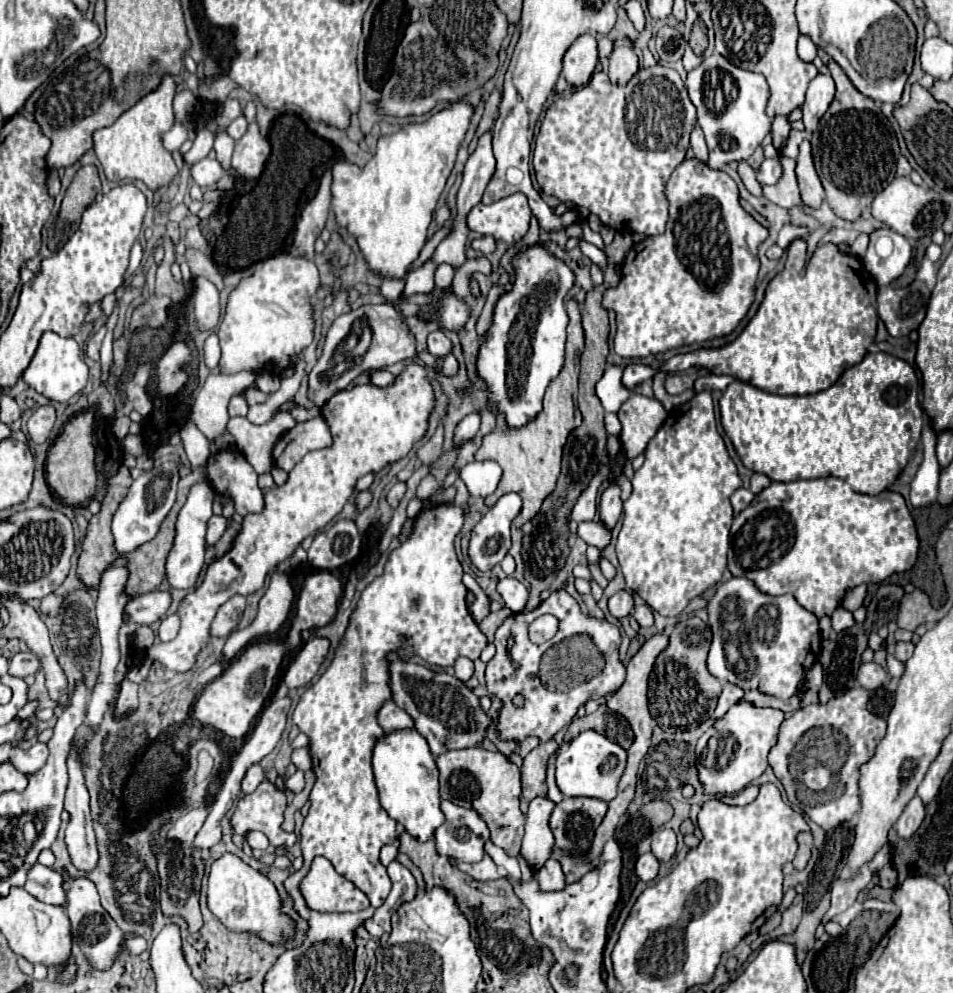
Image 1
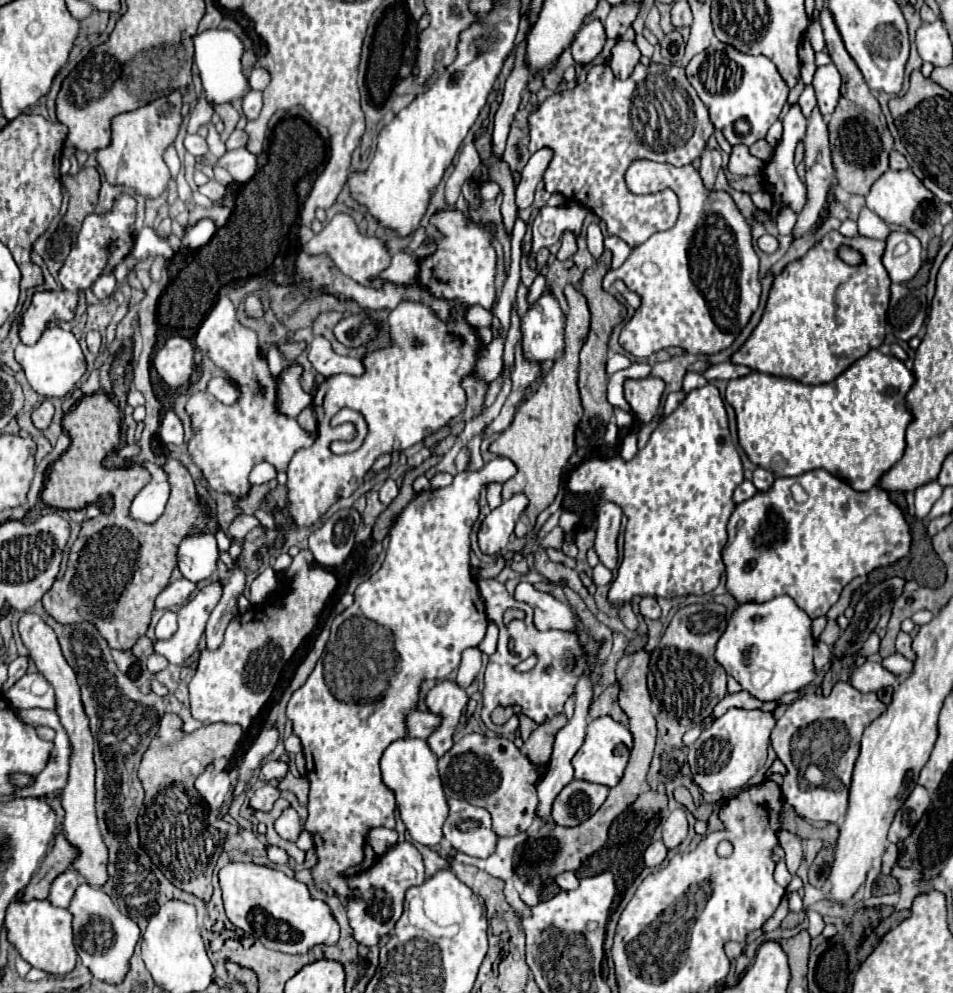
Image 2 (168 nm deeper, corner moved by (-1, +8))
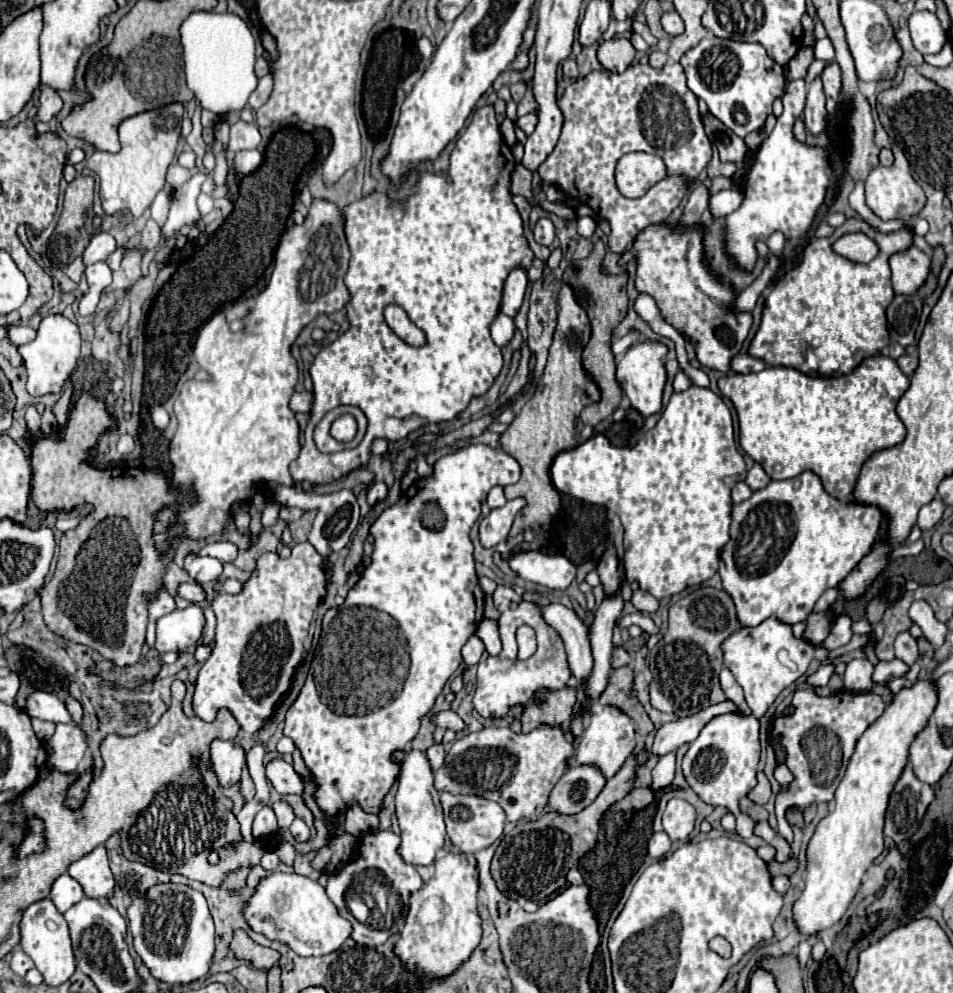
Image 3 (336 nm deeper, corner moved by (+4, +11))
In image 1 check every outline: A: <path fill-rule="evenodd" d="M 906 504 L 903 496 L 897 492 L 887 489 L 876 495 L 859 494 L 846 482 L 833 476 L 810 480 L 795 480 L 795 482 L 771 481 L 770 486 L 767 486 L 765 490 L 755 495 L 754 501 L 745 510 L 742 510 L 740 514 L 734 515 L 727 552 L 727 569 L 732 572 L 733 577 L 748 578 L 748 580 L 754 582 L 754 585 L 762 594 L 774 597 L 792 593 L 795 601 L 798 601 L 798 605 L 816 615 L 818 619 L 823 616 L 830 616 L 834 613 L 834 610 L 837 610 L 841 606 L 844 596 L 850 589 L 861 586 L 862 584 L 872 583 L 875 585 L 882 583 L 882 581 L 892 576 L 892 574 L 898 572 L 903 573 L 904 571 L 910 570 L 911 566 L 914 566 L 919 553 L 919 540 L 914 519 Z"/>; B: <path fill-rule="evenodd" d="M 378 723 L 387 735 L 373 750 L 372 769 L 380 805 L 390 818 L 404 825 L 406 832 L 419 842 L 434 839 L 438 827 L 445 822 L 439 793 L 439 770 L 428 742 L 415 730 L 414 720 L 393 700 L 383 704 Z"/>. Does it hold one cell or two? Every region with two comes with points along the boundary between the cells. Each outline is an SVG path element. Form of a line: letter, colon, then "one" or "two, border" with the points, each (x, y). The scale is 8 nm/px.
A: one
B: two, border (414, 728), (410, 727), (387, 733)

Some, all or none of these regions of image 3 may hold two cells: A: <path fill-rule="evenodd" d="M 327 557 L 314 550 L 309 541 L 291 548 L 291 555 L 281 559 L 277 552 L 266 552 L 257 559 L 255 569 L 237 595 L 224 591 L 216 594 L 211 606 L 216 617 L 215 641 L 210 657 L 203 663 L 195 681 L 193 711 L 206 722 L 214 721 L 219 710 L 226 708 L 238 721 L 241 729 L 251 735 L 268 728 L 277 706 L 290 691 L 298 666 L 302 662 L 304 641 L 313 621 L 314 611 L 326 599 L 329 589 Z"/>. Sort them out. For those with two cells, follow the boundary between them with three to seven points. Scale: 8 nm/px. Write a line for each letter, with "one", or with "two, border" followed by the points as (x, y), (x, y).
A: one

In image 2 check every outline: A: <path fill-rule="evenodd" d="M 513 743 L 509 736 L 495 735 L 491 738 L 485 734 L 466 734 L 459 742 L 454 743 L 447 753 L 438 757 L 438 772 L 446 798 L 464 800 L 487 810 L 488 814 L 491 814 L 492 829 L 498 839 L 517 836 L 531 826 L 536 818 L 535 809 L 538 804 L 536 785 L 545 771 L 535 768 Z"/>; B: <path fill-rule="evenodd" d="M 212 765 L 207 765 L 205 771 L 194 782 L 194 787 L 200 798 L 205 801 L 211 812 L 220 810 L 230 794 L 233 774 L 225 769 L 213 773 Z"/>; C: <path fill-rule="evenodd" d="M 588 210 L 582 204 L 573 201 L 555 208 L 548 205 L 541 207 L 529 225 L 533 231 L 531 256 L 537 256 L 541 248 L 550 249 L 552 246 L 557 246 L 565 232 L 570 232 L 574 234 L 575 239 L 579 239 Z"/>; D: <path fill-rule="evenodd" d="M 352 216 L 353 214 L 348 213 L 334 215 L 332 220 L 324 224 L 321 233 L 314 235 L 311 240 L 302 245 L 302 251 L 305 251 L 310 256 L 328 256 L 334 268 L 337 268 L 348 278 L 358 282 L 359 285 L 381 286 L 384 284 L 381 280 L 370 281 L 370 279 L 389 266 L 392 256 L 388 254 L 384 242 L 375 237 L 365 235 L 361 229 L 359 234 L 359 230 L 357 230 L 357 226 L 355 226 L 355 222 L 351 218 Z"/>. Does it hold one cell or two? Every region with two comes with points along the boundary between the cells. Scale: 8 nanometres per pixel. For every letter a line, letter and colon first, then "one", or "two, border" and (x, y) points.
A: one
B: one
C: one
D: one

